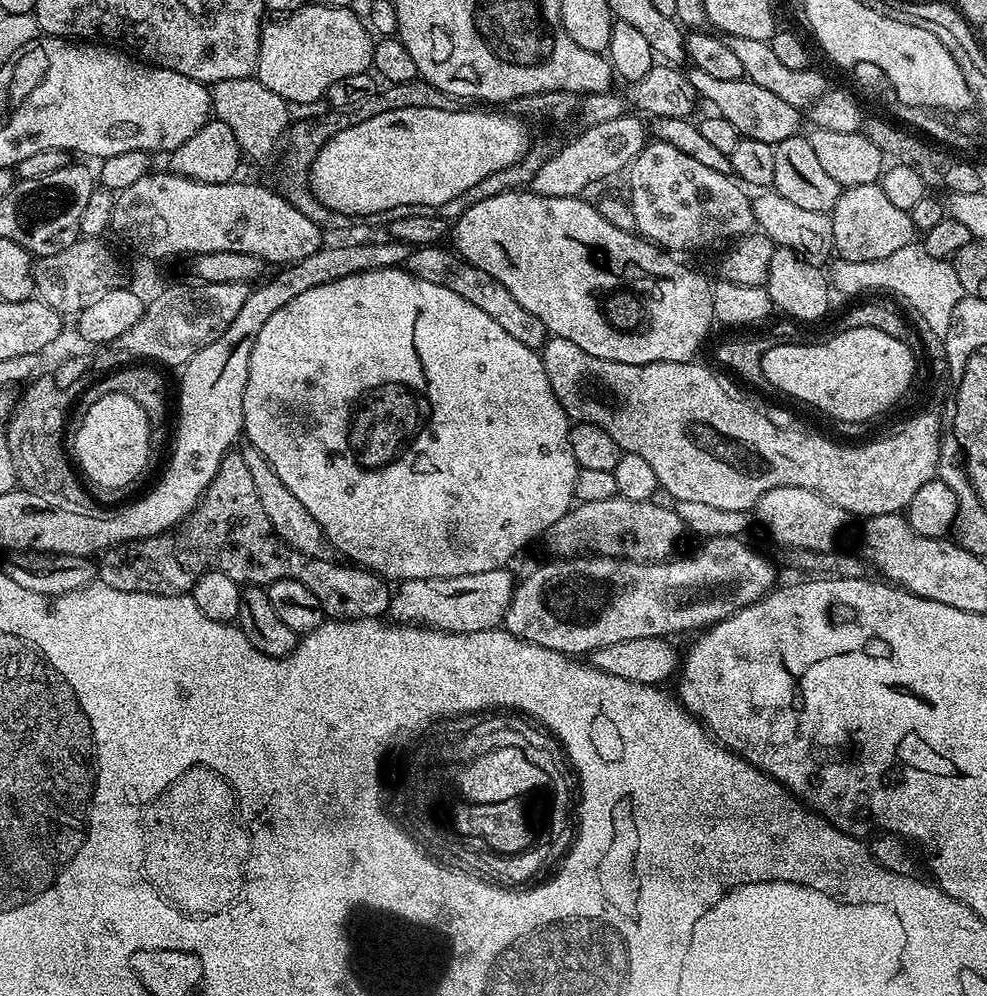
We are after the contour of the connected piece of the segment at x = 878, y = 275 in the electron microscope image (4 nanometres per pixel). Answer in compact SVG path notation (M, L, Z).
M920 242L902 246L902 250L894 250L894 254L889 254L887 258L878 258L874 262L850 262L836 258L828 266L826 275L833 293L856 296L867 288L885 288L886 291L901 296L920 315L921 322L936 338L942 338L950 330L954 306L964 295L964 288L958 282L958 274L954 274L954 266L948 260L934 258L934 254L927 252Z

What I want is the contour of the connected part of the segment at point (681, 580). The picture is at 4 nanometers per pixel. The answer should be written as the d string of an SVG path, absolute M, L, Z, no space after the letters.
M709 536L693 550L689 556L677 555L667 560L653 560L641 562L639 560L617 560L611 556L597 556L595 554L573 554L567 558L552 558L549 564L536 568L524 581L515 585L512 601L504 615L503 627L510 634L522 638L526 642L534 642L538 646L546 646L550 650L558 650L569 654L590 654L594 649L602 646L614 646L614 642L630 642L630 638L650 638L651 636L671 637L671 632L688 632L691 628L703 630L726 617L732 616L738 610L758 602L766 593L771 592L776 580L776 568L756 548L747 544L747 539L738 536Z

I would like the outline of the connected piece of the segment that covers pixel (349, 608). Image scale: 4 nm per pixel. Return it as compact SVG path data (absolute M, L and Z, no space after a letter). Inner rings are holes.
M233 450L222 458L218 474L214 474L214 482L210 482L199 506L188 515L183 524L173 528L171 532L163 532L160 536L131 540L129 544L120 544L101 552L98 557L98 580L114 590L183 596L191 593L194 582L198 582L204 572L221 572L234 578L234 582L241 586L267 586L278 579L297 579L313 592L325 617L338 620L371 620L387 613L393 594L389 581L367 568L349 566L347 563L335 564L328 559L304 556L277 534L270 518L266 518L266 510L262 510L262 502L258 500L258 490L254 488L254 478L250 478L250 470L246 470L246 462L239 451Z

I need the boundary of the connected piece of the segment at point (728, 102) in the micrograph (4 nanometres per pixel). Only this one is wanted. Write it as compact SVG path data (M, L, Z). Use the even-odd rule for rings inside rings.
M693 66L687 69L687 74L697 95L701 99L706 98L715 107L713 109L717 115L731 122L741 137L775 146L799 133L799 109L790 102L783 101L778 94L771 93L766 87L758 86L747 78L719 80Z

